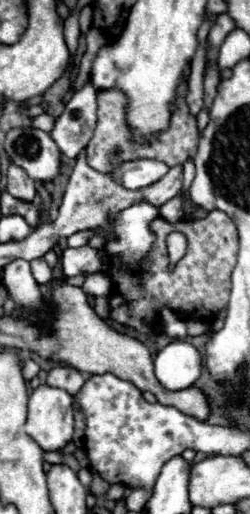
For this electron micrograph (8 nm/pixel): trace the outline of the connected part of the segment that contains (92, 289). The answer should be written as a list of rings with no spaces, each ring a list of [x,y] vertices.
[[[96,272],[96,274],[90,274],[82,286],[82,290],[90,296],[108,296],[110,290],[112,290],[112,280],[102,274],[102,272]]]

